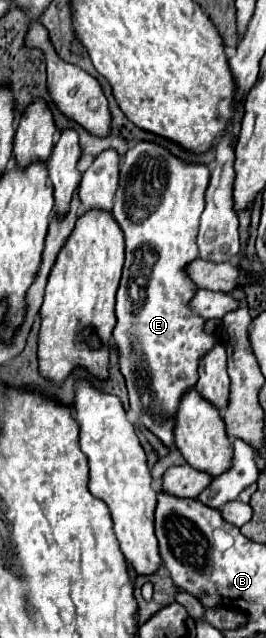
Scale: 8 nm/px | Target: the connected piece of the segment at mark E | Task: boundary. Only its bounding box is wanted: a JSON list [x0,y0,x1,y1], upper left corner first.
[113,141,217,447]

